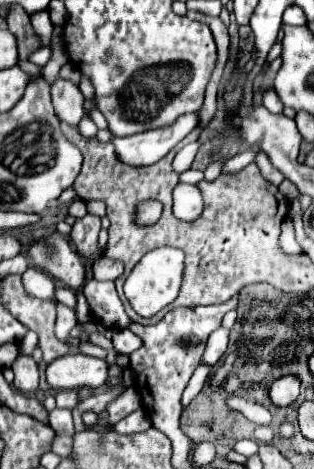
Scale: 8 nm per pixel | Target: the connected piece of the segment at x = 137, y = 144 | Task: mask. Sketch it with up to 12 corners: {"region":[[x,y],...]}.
{"region":[[198,113],[174,125],[114,137],[124,163],[160,161],[196,127]]}

